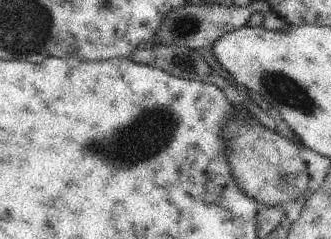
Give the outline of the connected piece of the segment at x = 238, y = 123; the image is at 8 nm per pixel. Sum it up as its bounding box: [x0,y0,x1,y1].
[222,104,310,208]

